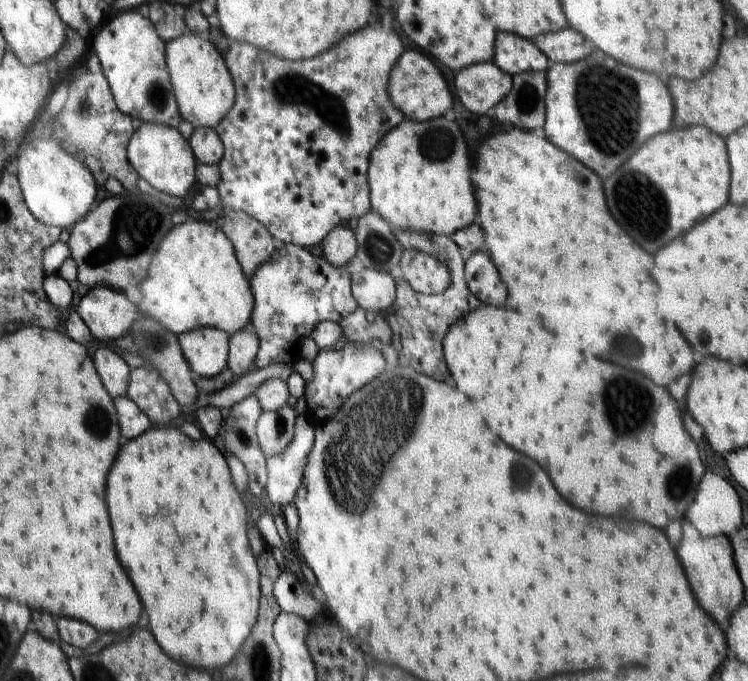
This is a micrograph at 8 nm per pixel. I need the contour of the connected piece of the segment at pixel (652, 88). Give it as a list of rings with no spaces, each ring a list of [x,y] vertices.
[[[592,50],[582,60],[566,64],[553,63],[546,70],[547,91],[545,94],[545,121],[540,134],[554,146],[561,148],[594,170],[602,180],[624,164],[634,150],[638,150],[650,136],[671,128],[672,102],[668,88],[654,74],[646,74],[634,68],[628,68],[614,58],[608,58],[600,50]]]

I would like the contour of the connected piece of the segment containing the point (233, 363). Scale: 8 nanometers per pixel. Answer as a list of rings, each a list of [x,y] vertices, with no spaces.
[[[248,323],[243,329],[229,335],[227,367],[236,376],[242,376],[254,362],[258,349],[258,337],[253,331],[252,323]]]

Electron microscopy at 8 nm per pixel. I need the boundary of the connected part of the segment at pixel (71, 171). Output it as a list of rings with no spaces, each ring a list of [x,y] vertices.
[[[40,135],[22,145],[16,162],[16,176],[24,202],[36,220],[62,230],[76,224],[102,196],[93,174],[52,138]]]

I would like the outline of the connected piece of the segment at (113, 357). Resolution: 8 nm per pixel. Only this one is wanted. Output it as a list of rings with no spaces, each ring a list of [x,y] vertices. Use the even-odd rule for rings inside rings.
[[[104,345],[92,348],[93,361],[106,392],[112,397],[123,397],[129,387],[131,364]]]

